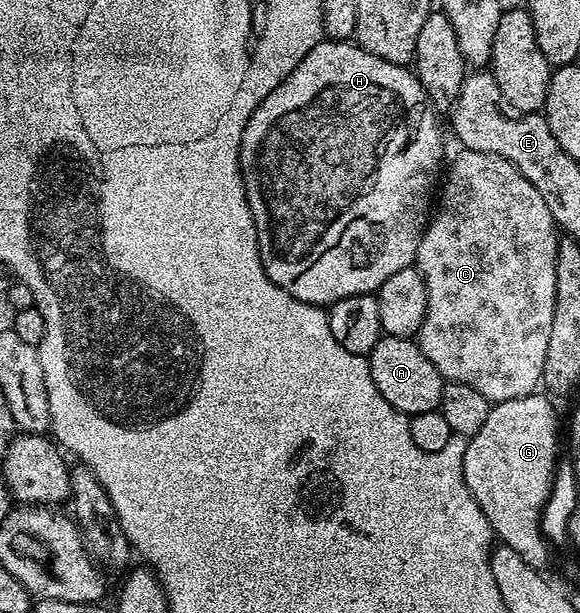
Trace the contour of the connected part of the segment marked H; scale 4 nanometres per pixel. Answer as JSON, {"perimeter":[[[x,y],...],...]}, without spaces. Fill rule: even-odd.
{"perimeter":[[[322,40],[318,42],[315,48],[311,48],[311,52],[307,52],[307,56],[303,56],[301,63],[298,64],[298,66],[279,84],[279,88],[275,88],[275,92],[268,94],[268,96],[257,105],[255,112],[251,116],[251,120],[247,120],[247,128],[243,132],[241,151],[239,152],[241,180],[245,185],[247,204],[251,208],[253,223],[257,229],[257,250],[261,253],[261,263],[267,272],[267,276],[276,286],[283,288],[291,296],[295,296],[295,300],[306,302],[312,306],[328,308],[332,306],[334,302],[343,300],[347,296],[374,293],[386,280],[388,280],[388,278],[390,278],[390,276],[395,276],[395,272],[399,272],[403,268],[407,268],[416,263],[417,249],[421,243],[421,237],[425,234],[425,228],[429,225],[431,207],[435,202],[435,191],[439,186],[439,175],[443,170],[443,162],[441,166],[441,126],[437,123],[437,117],[439,117],[438,111],[430,105],[430,100],[428,96],[425,95],[425,90],[421,86],[421,81],[419,81],[416,73],[414,73],[409,66],[400,66],[399,64],[391,64],[387,60],[379,60],[379,56],[371,56],[371,52],[367,52],[362,46],[358,46],[349,40]]]}

